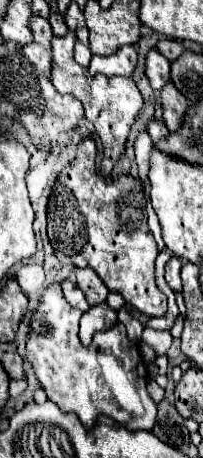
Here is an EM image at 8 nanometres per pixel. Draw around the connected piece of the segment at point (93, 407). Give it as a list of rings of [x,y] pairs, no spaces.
[[[51,285],[39,301],[39,307],[31,319],[31,335],[27,339],[27,361],[35,367],[37,379],[41,381],[49,401],[53,401],[61,411],[73,411],[81,419],[81,423],[91,429],[99,415],[111,417],[119,423],[123,423],[131,431],[151,431],[157,419],[157,403],[147,393],[147,365],[139,353],[139,345],[135,341],[129,341],[125,335],[125,325],[117,323],[115,327],[97,333],[93,337],[93,343],[85,347],[79,337],[79,319],[81,313],[65,301],[61,293],[61,285]]]

